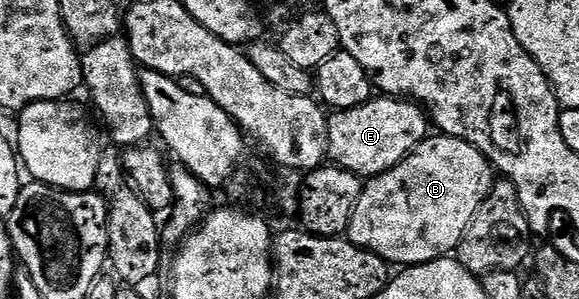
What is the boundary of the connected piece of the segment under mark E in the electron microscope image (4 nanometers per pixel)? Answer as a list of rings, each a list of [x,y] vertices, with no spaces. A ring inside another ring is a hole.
[[[388,95],[374,96],[365,105],[343,109],[329,117],[327,143],[328,160],[357,174],[362,179],[372,179],[385,173],[412,153],[416,145],[430,136],[431,122],[424,109],[412,99]]]

